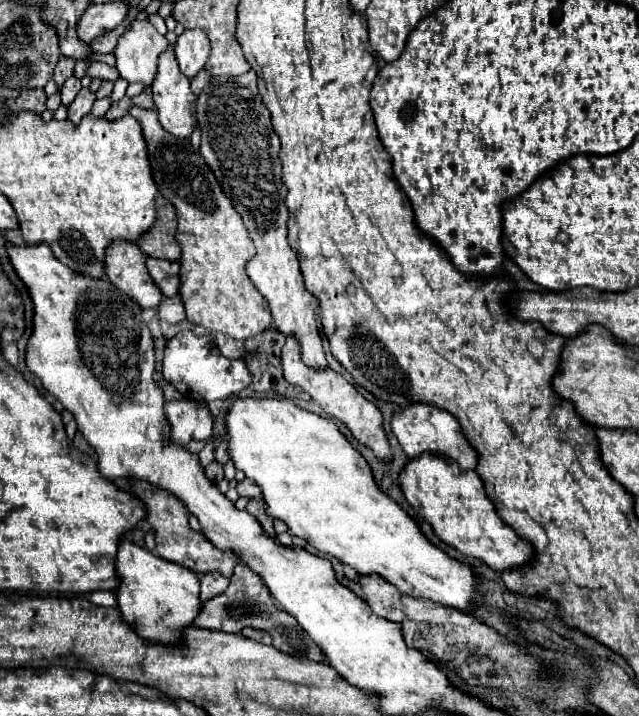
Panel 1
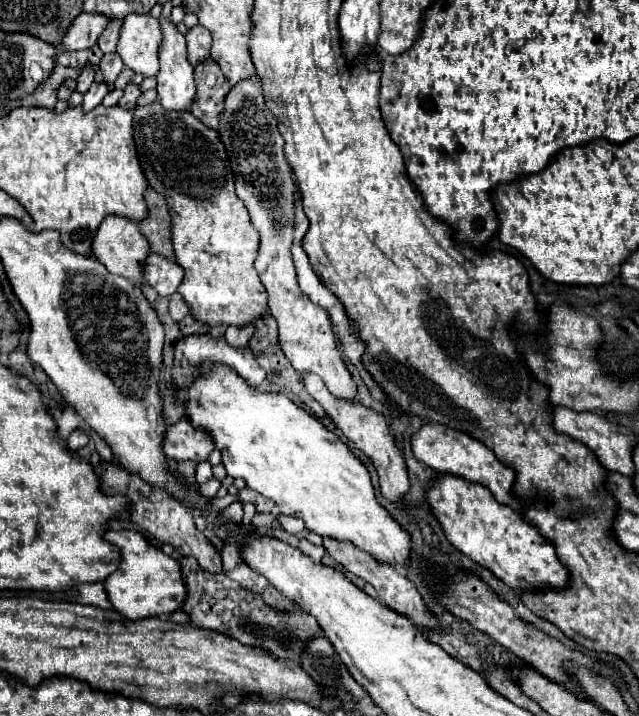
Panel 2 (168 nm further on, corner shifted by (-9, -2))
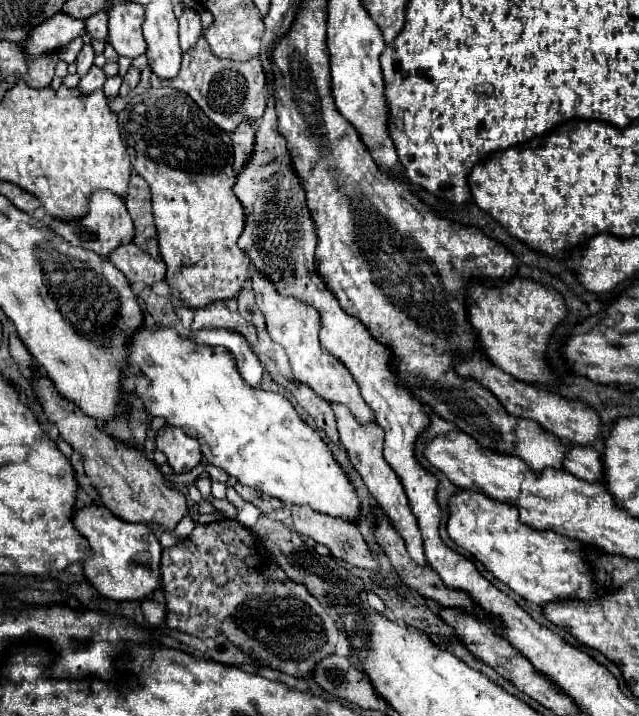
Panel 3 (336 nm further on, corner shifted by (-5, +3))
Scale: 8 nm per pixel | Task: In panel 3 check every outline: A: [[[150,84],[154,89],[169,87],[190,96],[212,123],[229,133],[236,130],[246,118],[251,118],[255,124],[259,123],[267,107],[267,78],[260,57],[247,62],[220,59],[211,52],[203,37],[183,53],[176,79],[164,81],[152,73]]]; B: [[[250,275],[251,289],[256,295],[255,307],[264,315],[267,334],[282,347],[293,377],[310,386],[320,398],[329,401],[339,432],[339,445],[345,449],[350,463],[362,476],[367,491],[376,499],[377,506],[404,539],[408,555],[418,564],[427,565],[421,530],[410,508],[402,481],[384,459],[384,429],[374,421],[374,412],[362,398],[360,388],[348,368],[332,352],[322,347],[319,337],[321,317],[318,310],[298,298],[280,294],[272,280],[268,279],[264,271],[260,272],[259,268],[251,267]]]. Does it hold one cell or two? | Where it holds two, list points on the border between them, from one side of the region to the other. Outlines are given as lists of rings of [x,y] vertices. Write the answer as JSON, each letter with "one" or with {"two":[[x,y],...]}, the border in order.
{"A":"one","B":{"two":[[329,401],[343,404],[360,422],[373,421]]}}

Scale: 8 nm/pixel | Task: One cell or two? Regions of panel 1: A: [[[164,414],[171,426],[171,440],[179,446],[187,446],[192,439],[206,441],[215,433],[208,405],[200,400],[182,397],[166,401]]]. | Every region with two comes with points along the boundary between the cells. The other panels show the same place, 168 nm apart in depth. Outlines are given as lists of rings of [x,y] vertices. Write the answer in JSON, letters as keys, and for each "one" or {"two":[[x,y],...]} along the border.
{"A":"one"}

